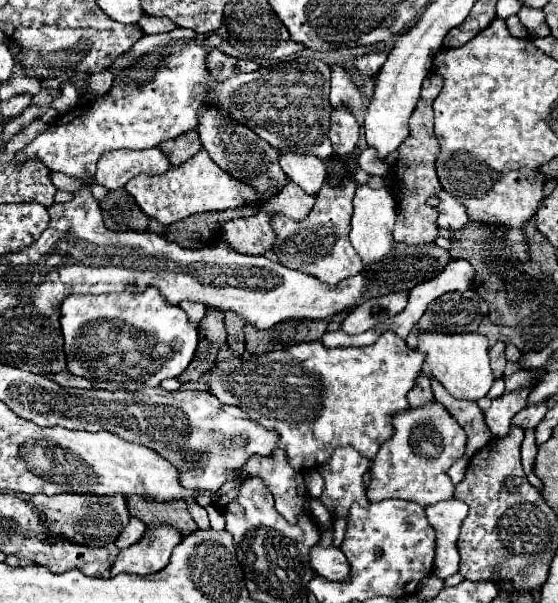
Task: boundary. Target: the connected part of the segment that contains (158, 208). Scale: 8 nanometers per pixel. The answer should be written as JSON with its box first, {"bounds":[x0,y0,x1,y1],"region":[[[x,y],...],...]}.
{"bounds":[125,150,269,224],"region":[[[205,150],[195,154],[187,164],[181,164],[179,168],[171,168],[163,176],[137,176],[135,180],[129,180],[125,190],[137,200],[139,208],[149,216],[163,224],[179,222],[191,214],[197,212],[211,212],[211,210],[227,210],[237,208],[243,204],[259,204],[269,196],[259,196],[253,192],[253,188],[233,180],[227,172],[223,172],[215,162],[209,158]]]}

